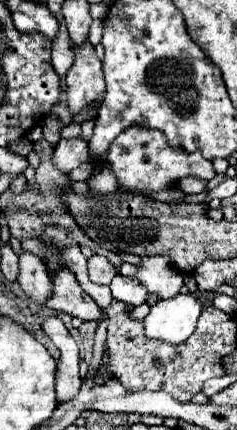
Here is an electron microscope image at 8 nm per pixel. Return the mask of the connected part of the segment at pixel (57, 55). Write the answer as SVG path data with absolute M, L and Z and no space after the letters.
M63 20L60 24L60 38L52 46L52 66L64 78L68 68L72 66L72 60L74 60L74 52L72 52L72 44L68 42L68 31Z

